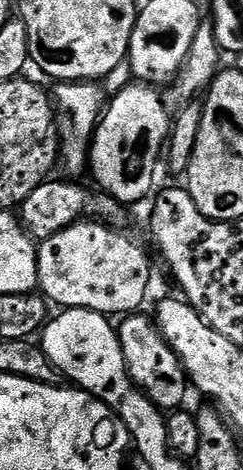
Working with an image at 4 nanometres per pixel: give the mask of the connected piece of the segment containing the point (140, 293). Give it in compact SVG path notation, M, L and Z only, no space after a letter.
M81 221L39 244L38 287L57 308L90 309L109 317L139 312L148 295L152 267L148 255L128 235L99 221Z

